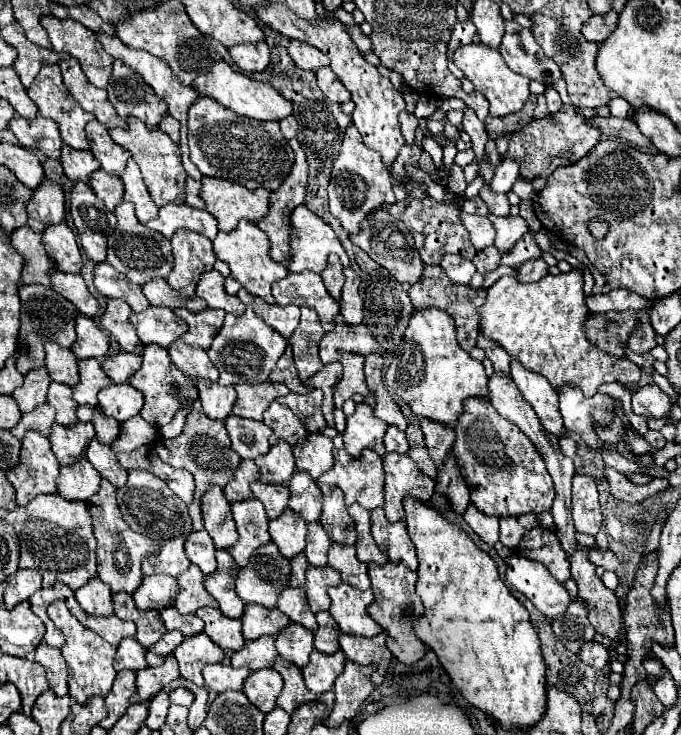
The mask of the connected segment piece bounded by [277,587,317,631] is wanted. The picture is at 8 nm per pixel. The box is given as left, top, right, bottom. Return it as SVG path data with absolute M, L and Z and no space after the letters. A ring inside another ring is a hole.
M287 587L277 601L277 609L281 609L291 621L315 631L317 629L317 621L315 615L311 613L309 605L307 605L307 597L305 591L301 587Z

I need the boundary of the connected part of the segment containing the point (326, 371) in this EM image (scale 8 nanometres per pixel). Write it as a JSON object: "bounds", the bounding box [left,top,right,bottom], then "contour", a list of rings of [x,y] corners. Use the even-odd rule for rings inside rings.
{"bounds":[305,363,341,427],"contour":[[[329,363],[325,365],[319,373],[315,373],[313,377],[309,377],[309,381],[305,381],[307,385],[315,387],[315,389],[321,389],[323,391],[323,405],[321,405],[321,411],[325,415],[325,421],[329,427],[333,427],[333,387],[337,385],[337,381],[341,379],[341,363]]]}

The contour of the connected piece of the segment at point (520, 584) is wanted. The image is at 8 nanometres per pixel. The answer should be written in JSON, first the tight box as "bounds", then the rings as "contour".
{"bounds":[505,557,571,621],"contour":[[[509,557],[505,579],[551,621],[561,617],[571,603],[567,589],[559,581],[553,581],[541,563],[529,561],[525,557]]]}

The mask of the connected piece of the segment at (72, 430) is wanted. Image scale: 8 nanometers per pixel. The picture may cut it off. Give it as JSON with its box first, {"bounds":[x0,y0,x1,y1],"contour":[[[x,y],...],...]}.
{"bounds":[49,423,95,465],"contour":[[[75,423],[75,425],[53,425],[53,433],[49,435],[51,449],[61,465],[69,465],[83,457],[89,441],[95,437],[95,429],[91,423]]]}

